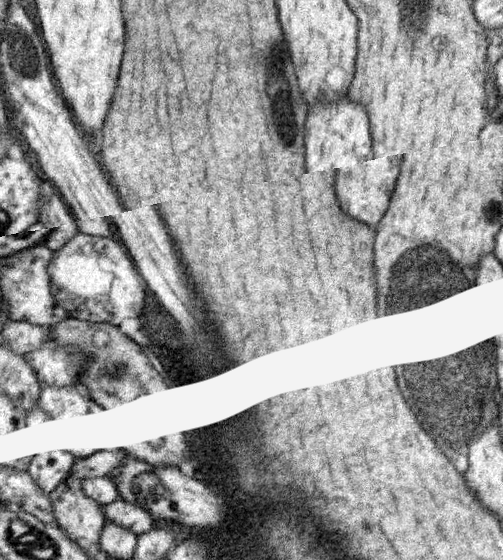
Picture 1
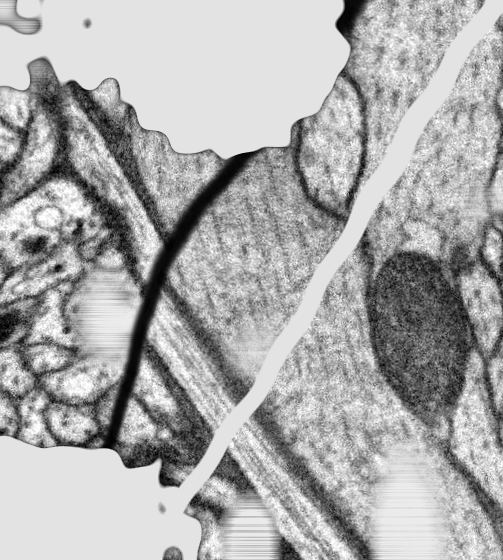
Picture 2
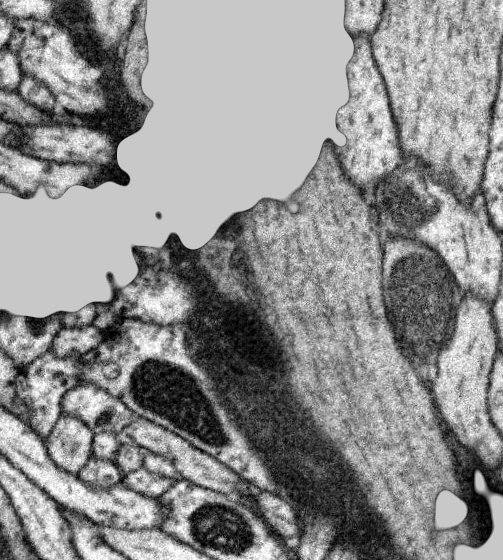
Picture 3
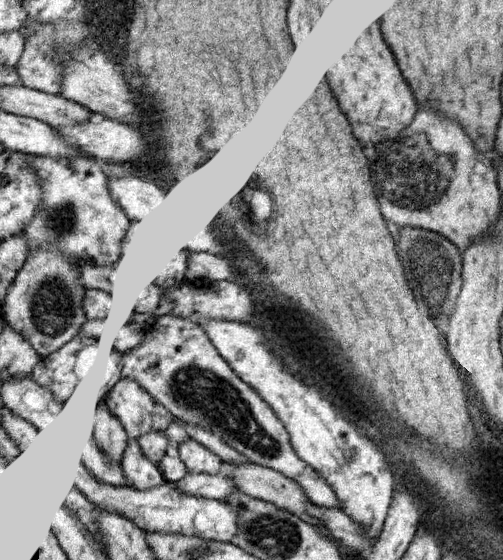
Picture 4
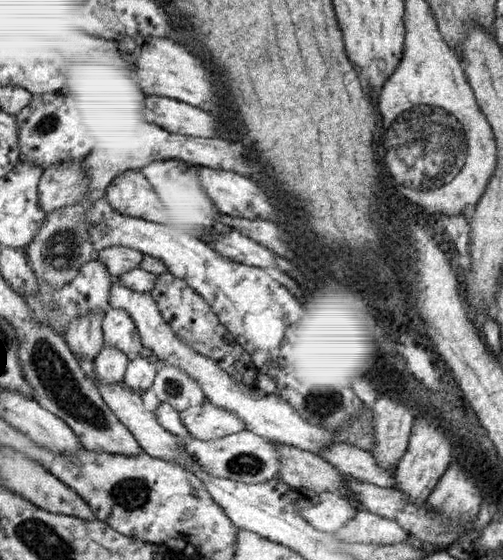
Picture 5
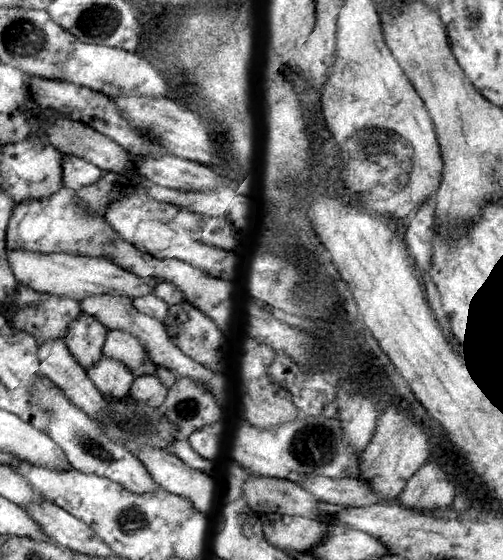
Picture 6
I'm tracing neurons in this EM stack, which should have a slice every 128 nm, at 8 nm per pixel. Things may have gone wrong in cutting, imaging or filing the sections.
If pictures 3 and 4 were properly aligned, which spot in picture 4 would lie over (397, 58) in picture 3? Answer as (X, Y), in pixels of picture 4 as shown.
(411, 40)

